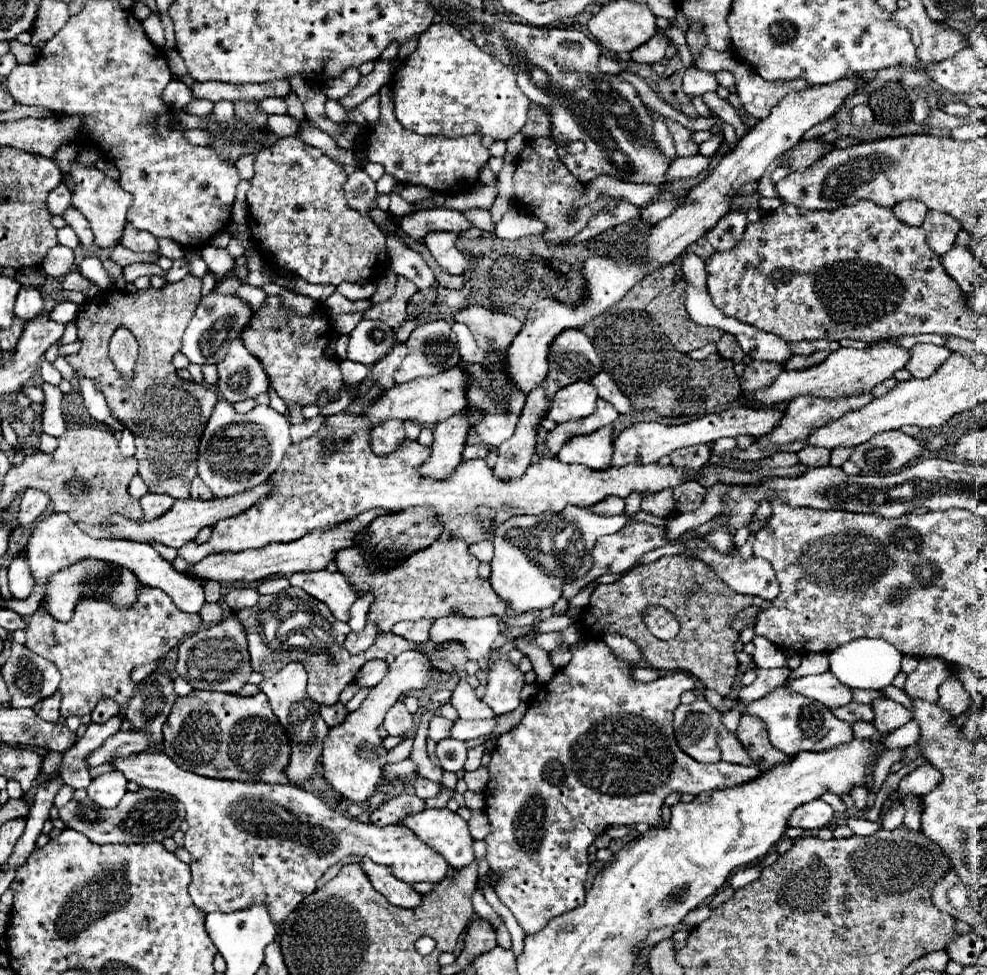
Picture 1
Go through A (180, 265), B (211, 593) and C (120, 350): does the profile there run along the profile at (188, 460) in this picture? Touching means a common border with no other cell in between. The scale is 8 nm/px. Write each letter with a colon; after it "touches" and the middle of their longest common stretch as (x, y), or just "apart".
A: touches (178, 280)
B: apart
C: touches (137, 352)

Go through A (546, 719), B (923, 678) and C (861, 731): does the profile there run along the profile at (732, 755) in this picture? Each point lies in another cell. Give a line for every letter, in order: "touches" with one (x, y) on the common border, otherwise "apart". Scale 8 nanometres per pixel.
A: touches (736, 763)
B: apart
C: apart

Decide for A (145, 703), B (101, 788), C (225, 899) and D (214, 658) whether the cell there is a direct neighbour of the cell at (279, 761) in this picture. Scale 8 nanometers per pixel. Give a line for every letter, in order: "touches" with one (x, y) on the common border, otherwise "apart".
A: touches (166, 720)
B: apart
C: touches (219, 778)
D: touches (217, 691)

